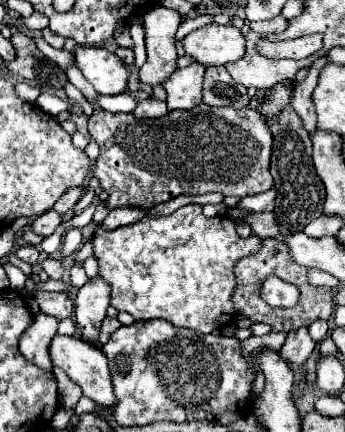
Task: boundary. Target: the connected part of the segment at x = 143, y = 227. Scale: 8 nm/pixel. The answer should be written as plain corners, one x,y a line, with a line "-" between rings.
187,204
169,216
145,216
131,226
115,230
105,230
97,224
91,240
93,256
99,264
99,276
111,286
111,306
131,314
135,320
163,318
173,326
199,330
203,334
211,334
235,320
235,308
231,302
235,288
233,266
239,258
257,252
259,248
257,236
239,238
231,218
207,218
203,216
199,204

